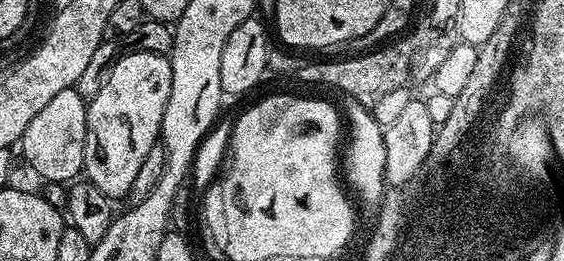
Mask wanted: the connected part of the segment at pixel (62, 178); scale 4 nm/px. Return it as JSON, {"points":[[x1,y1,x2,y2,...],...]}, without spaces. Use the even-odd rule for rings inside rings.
{"points":[[77,91,57,93,27,124,19,143,25,162,45,182,72,183,84,171,87,144,87,100]]}

